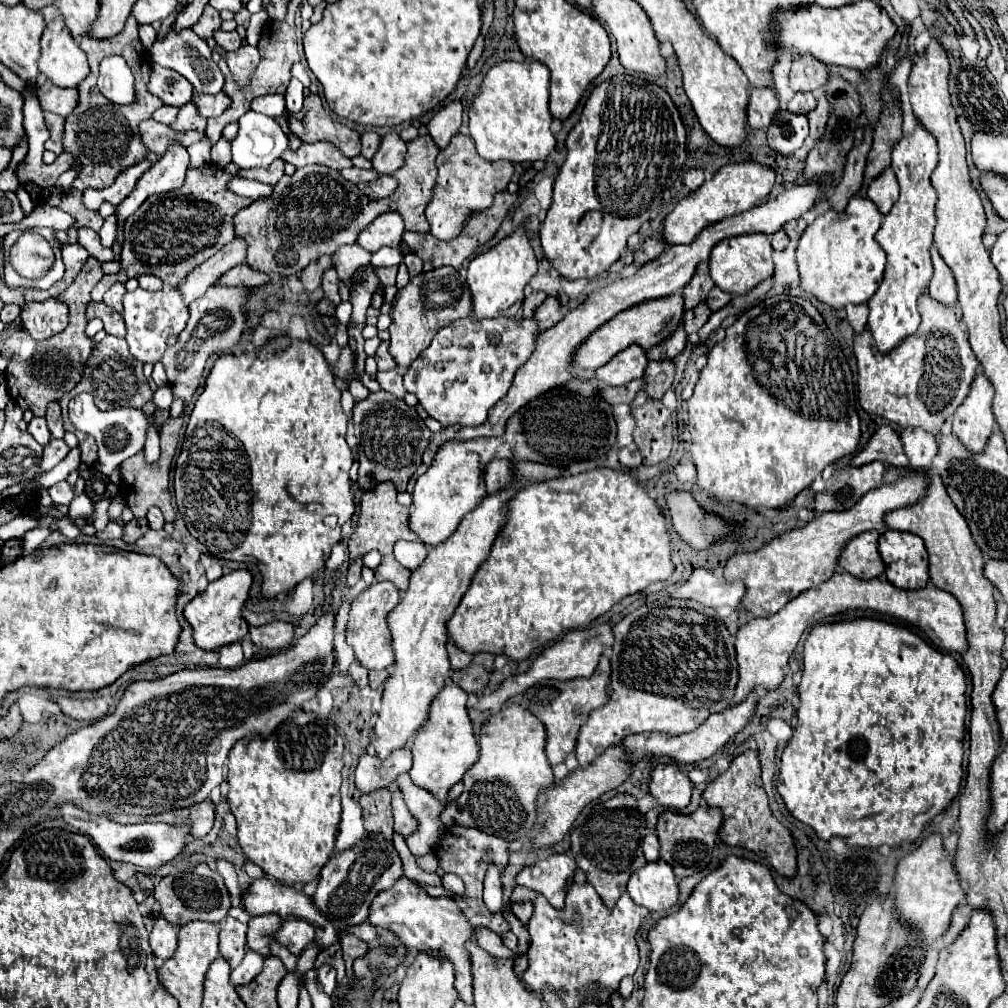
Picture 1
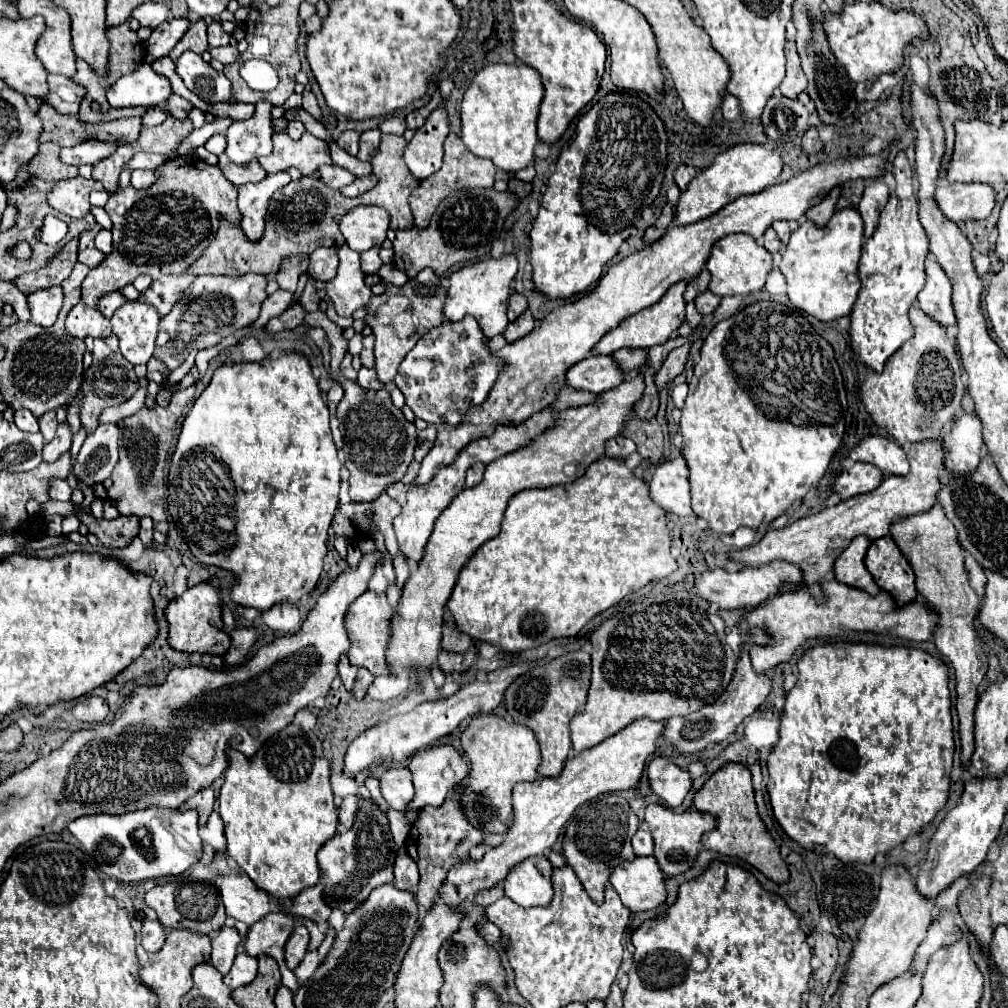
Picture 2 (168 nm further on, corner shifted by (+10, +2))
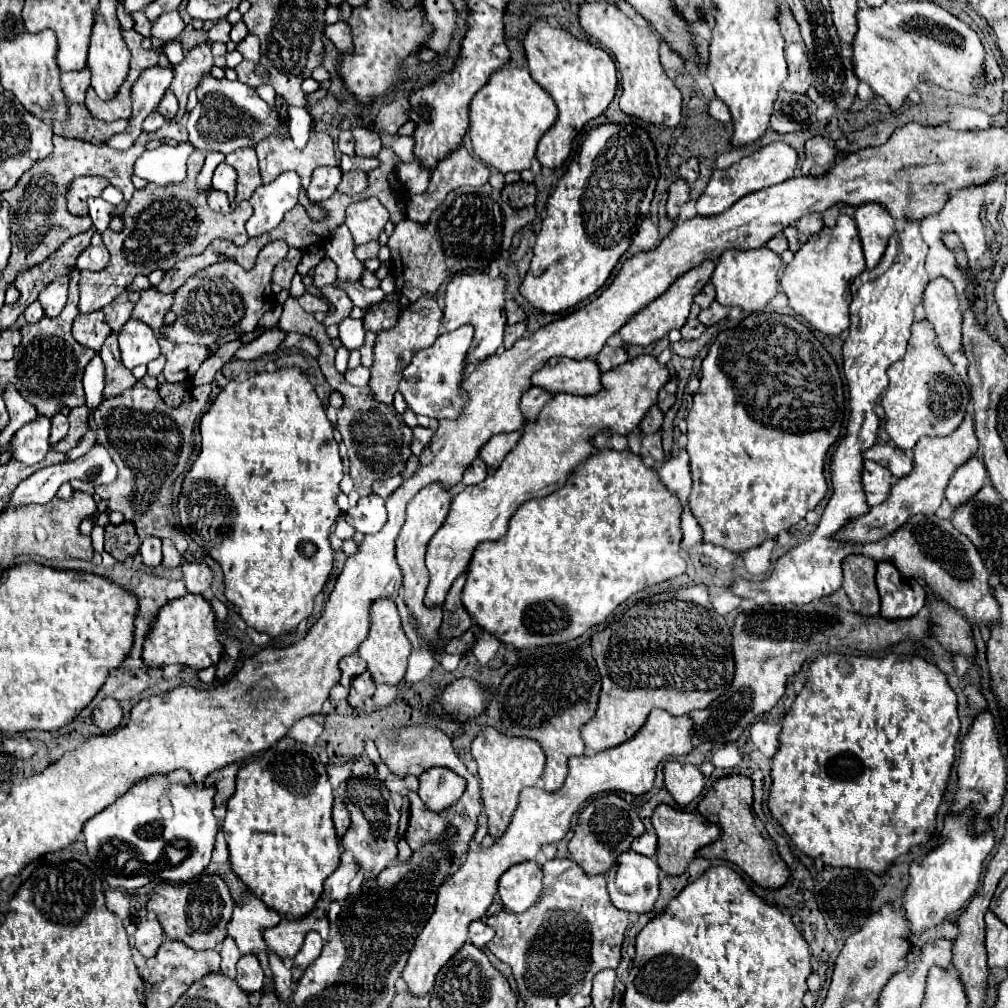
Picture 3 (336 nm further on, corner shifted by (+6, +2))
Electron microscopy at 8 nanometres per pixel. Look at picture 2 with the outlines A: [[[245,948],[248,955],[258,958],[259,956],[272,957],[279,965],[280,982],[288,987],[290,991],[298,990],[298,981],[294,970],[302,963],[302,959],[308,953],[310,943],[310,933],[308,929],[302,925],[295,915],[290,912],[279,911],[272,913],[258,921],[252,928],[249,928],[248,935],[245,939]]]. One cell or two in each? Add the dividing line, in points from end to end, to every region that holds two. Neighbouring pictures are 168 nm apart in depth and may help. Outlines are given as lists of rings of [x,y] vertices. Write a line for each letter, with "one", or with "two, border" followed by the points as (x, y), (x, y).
A: two, border (299, 922), (293, 928), (284, 945), (285, 964), (292, 972)

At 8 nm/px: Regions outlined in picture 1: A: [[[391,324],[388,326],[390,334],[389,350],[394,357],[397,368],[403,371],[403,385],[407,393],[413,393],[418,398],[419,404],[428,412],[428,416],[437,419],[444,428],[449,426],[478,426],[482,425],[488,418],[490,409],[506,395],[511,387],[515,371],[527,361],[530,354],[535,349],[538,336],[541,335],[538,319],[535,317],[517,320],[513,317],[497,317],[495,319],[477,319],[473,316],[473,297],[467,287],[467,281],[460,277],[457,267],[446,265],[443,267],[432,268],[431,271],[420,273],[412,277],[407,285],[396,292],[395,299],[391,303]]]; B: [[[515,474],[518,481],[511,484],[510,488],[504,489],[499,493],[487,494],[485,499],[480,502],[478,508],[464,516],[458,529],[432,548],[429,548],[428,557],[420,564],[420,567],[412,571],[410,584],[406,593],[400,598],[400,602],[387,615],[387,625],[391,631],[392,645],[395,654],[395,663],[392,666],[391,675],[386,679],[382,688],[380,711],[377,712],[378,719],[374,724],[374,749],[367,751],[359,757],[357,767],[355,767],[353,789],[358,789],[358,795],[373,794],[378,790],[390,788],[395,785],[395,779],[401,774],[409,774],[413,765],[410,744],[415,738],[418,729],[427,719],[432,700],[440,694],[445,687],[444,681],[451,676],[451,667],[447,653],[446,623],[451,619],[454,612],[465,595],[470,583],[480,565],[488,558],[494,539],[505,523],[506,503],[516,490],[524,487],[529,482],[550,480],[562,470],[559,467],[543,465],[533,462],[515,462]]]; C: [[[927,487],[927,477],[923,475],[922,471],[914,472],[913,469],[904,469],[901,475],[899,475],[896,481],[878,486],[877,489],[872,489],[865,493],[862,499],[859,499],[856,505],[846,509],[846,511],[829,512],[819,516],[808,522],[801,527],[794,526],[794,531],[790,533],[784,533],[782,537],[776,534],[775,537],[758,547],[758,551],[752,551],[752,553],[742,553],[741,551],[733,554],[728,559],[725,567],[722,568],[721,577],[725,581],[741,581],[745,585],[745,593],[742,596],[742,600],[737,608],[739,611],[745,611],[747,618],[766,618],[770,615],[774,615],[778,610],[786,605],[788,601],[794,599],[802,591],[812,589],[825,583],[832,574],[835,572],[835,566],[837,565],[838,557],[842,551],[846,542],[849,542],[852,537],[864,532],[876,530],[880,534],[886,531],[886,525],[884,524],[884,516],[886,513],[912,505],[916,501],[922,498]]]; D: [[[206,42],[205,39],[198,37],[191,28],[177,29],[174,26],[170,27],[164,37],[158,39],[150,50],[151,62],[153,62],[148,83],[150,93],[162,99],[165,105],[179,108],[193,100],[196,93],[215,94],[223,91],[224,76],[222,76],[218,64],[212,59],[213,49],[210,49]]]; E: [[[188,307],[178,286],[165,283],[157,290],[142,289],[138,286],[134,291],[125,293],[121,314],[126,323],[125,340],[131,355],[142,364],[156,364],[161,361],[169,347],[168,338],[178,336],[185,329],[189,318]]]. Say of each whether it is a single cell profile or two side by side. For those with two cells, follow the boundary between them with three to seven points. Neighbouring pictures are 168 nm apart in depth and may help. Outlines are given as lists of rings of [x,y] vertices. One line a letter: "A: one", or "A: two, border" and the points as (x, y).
A: two, border (472, 316), (463, 316), (447, 323), (431, 339), (428, 346), (403, 371)
B: two, border (409, 746), (397, 748), (382, 759), (373, 750)
C: one
D: two, border (153, 64), (156, 63), (176, 70), (196, 92)
E: one

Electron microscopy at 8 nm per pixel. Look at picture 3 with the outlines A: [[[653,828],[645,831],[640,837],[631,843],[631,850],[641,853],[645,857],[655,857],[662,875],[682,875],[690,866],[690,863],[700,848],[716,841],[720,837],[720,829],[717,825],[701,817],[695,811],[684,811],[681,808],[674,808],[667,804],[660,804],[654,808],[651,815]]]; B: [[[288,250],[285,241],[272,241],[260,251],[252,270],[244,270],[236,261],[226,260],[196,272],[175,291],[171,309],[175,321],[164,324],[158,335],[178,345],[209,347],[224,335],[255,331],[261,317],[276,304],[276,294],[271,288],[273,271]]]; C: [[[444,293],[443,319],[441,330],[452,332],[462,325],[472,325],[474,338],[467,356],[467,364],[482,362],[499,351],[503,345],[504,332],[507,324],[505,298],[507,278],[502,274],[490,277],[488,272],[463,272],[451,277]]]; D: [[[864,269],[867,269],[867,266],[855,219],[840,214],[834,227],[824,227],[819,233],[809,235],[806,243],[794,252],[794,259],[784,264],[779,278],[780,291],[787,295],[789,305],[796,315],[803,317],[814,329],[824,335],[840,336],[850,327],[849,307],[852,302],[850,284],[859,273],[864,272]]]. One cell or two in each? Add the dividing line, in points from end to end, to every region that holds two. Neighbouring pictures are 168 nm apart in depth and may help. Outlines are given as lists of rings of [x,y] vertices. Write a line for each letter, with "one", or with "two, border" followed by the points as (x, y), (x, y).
A: two, border (652, 828), (657, 837), (655, 856)
B: one
C: one
D: one

